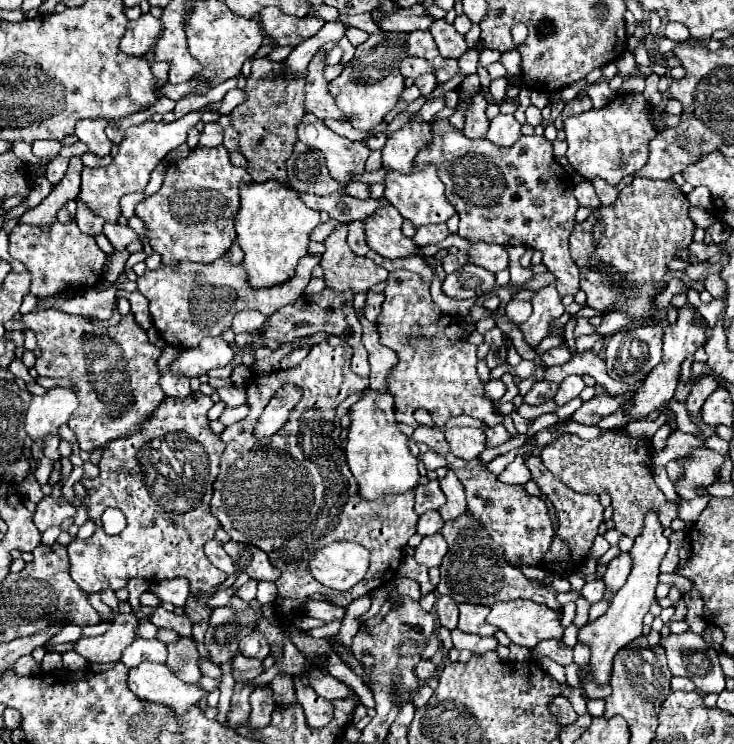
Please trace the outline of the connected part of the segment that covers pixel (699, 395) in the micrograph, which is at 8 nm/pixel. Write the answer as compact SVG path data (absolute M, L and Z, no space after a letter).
M706 375L704 379L696 379L696 381L694 381L694 387L692 387L690 395L688 395L688 401L686 401L688 413L694 415L694 417L700 415L700 409L702 409L706 397L708 397L712 391L716 391L716 389L718 389L718 383L716 383L714 377Z

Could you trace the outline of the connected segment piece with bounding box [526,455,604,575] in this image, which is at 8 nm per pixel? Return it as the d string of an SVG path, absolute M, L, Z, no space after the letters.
M532 455L528 461L526 461L526 467L530 469L532 473L532 479L538 483L540 491L546 493L554 507L556 507L556 513L558 513L558 519L560 519L560 529L550 545L550 551L544 553L544 569L550 569L554 575L568 575L570 571L576 571L584 561L586 561L586 551L590 549L594 537L598 535L598 527L600 523L604 521L604 507L600 505L598 501L598 495L580 495L580 493L574 493L572 489L568 489L566 485L562 485L560 479L556 479L546 467L544 463L540 461L540 457Z

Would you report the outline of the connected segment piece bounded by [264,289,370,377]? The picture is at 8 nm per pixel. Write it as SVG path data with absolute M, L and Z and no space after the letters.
M322 291L320 295L302 295L298 297L294 303L284 305L282 309L278 309L272 317L270 317L270 325L266 329L266 337L276 339L280 343L288 343L296 337L302 335L314 335L318 331L326 331L330 335L338 335L342 337L346 343L352 345L354 349L354 357L352 357L352 369L360 375L360 377L370 377L370 365L368 365L368 351L362 345L362 325L354 313L354 293L352 291Z

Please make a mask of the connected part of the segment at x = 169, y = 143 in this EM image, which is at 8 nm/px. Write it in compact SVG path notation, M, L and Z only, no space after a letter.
M230 89L222 101L216 101L216 103L208 103L204 105L202 109L196 109L196 111L190 111L186 113L184 117L172 121L172 123L166 123L166 121L160 121L160 123L154 123L154 121L144 121L140 125L134 125L134 127L128 127L126 129L126 135L120 143L120 151L118 155L114 157L114 161L108 165L108 167L84 167L82 169L82 187L80 187L80 193L76 197L76 201L84 203L88 209L92 209L92 213L104 217L106 221L110 223L116 223L118 217L122 215L120 211L120 199L126 195L126 193L134 193L134 191L144 191L148 179L150 179L150 173L152 169L172 151L176 149L178 145L182 145L186 141L186 135L188 135L188 129L192 129L204 113L208 111L214 111L214 113L232 113L232 109L236 109L240 103L244 103L244 97L246 97L246 91L244 89Z

